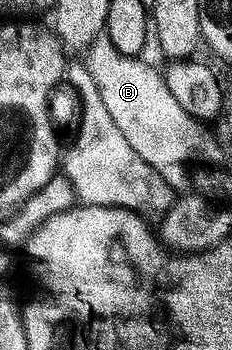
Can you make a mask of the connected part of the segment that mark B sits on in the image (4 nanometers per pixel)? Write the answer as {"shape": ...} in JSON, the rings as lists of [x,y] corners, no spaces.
{"shape":[[[106,35],[99,36],[90,48],[86,49],[85,67],[87,73],[97,82],[97,90],[101,94],[101,102],[109,110],[113,122],[117,122],[121,134],[125,134],[125,142],[165,178],[165,182],[173,190],[188,187],[189,169],[187,163],[202,152],[211,152],[215,148],[215,140],[206,132],[200,121],[191,117],[181,108],[180,103],[170,94],[163,73],[159,68],[150,68],[143,58],[126,56],[119,53],[113,42]]]}

